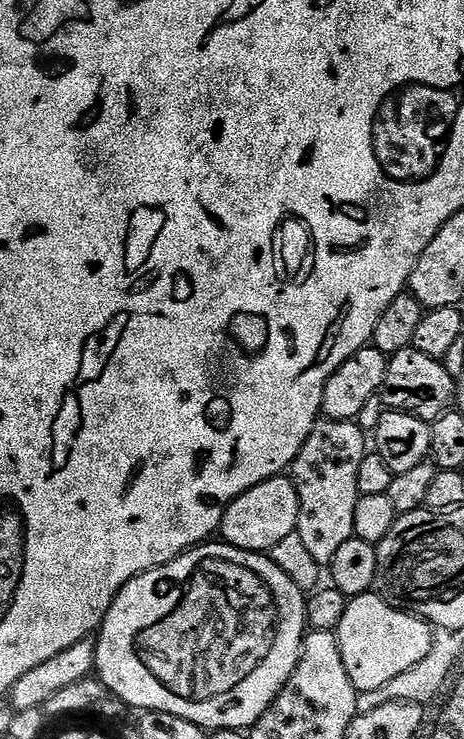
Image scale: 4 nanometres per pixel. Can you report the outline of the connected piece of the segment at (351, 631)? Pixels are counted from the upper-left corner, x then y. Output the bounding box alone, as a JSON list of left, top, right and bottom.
[336,591,434,693]

